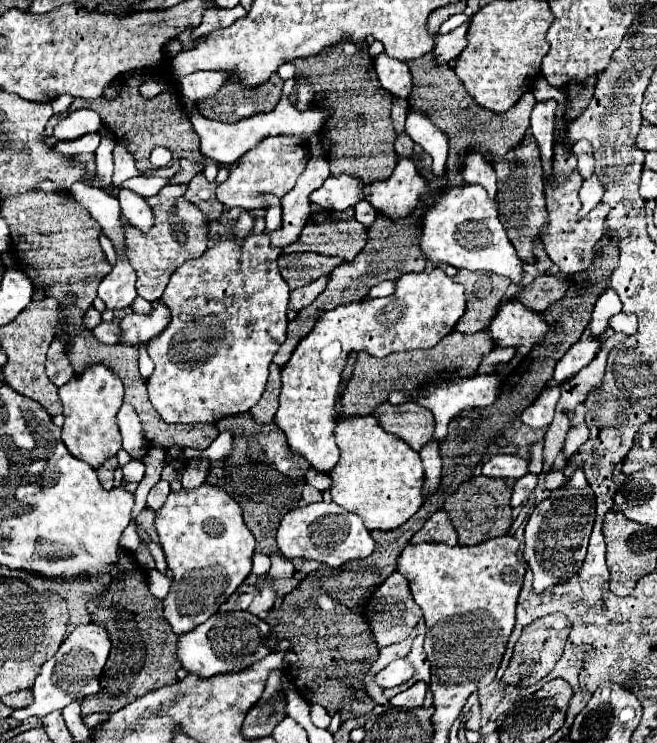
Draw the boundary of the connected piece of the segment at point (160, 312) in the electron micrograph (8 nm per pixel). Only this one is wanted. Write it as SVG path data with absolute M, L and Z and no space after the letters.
M162 300L152 302L150 314L128 314L122 326L122 342L126 344L148 344L170 324L170 310Z

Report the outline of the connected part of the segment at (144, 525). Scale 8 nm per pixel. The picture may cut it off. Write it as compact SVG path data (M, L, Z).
M144 508L144 510L138 514L136 524L138 524L144 532L148 532L148 536L150 536L152 542L158 542L158 534L156 534L156 530L154 530L154 512L152 512L152 510Z

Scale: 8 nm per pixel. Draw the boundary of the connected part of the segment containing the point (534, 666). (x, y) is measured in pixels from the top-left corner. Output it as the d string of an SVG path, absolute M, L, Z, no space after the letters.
M560 612L542 616L528 628L524 628L520 640L516 642L510 666L502 676L502 684L530 686L530 684L536 684L540 678L544 678L554 668L554 664L560 660L560 656L564 652L564 644L568 640L568 634L570 634L570 622Z

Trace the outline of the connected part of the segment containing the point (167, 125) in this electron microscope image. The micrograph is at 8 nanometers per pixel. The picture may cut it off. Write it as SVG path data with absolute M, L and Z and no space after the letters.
M164 66L148 68L148 70L146 70L146 74L130 74L130 76L122 76L122 92L120 92L120 96L118 96L116 100L106 100L106 98L80 100L80 98L76 98L76 100L72 102L72 106L70 106L70 110L68 110L66 114L74 112L74 110L80 110L80 108L90 108L90 110L98 112L98 114L100 114L100 118L102 118L102 122L104 122L104 126L106 126L106 128L110 128L110 130L114 132L114 136L116 136L116 138L122 138L122 142L126 142L128 150L130 150L130 152L134 154L134 158L136 158L136 168L138 168L140 172L148 172L148 170L152 170L150 152L152 152L156 146L166 146L166 148L170 148L170 150L172 150L172 154L174 154L174 160L188 158L188 160L192 160L192 162L208 164L210 160L202 158L202 154L200 154L200 138L198 138L198 134L194 132L192 124L188 122L188 118L180 112L180 106L176 104L176 98L174 98L174 94L176 94L176 92L162 92L162 94L158 94L158 96L156 96L156 98L152 98L152 100L142 98L142 94L138 92L140 82L144 82L144 80L160 80L160 78L162 78L162 80L168 80L168 82L172 82L172 84L176 82L174 78L170 78L170 74L168 74L168 70L166 70Z

